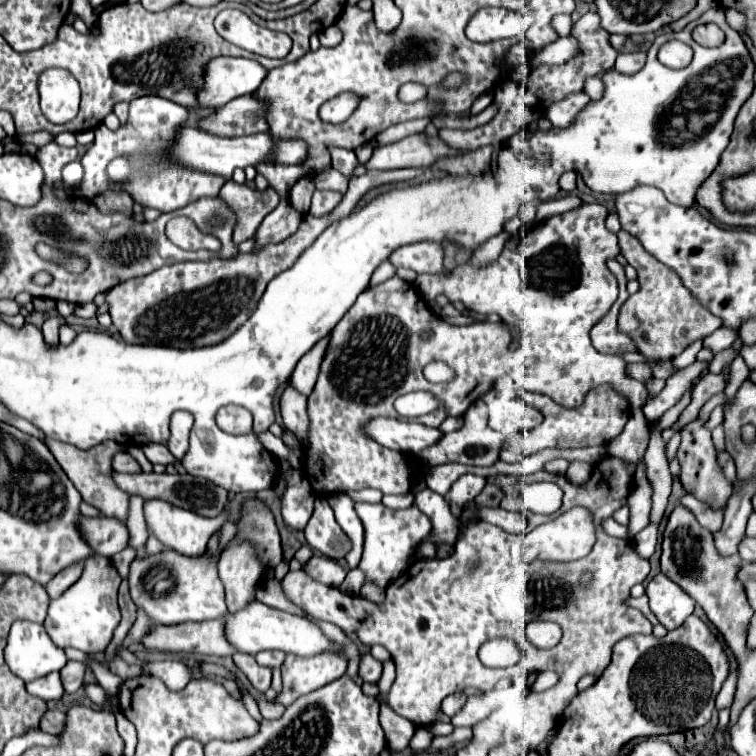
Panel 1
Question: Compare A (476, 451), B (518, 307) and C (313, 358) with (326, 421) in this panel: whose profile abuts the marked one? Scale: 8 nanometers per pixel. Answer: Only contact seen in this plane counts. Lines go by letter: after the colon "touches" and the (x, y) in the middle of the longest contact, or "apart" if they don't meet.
A: touches (468, 409)
B: touches (420, 296)
C: touches (319, 367)

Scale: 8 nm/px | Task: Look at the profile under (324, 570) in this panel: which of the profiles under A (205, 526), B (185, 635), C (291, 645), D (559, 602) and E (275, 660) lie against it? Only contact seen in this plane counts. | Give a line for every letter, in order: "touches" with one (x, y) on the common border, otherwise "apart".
A: apart
B: apart
C: apart
D: touches (317, 581)
E: apart

